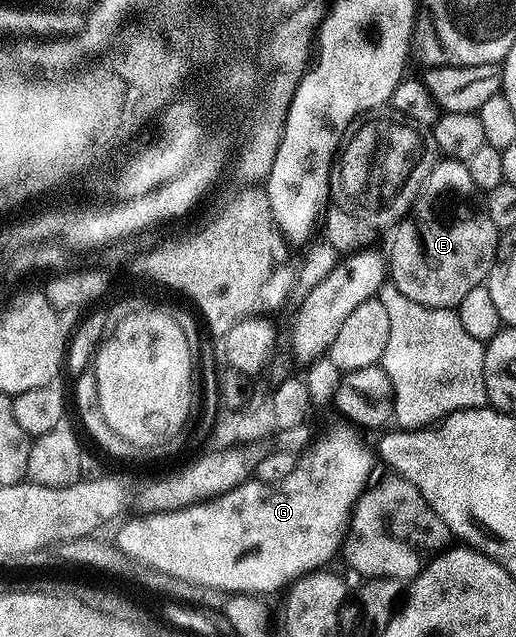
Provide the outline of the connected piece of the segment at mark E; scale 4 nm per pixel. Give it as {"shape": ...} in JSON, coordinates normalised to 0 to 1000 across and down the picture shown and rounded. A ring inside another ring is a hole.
{"shape":[[[857,246],[841,253],[820,295],[800,312],[797,334],[769,350],[760,367],[762,381],[754,386],[754,399],[750,397],[750,430],[758,446],[773,458],[781,458],[789,471],[804,471],[804,477],[820,477],[828,484],[884,484],[897,465],[913,458],[913,452],[934,447],[946,438],[955,410],[963,407],[967,364],[959,352],[952,352],[934,300],[924,297],[921,283],[913,283],[907,259],[884,248]]]}

